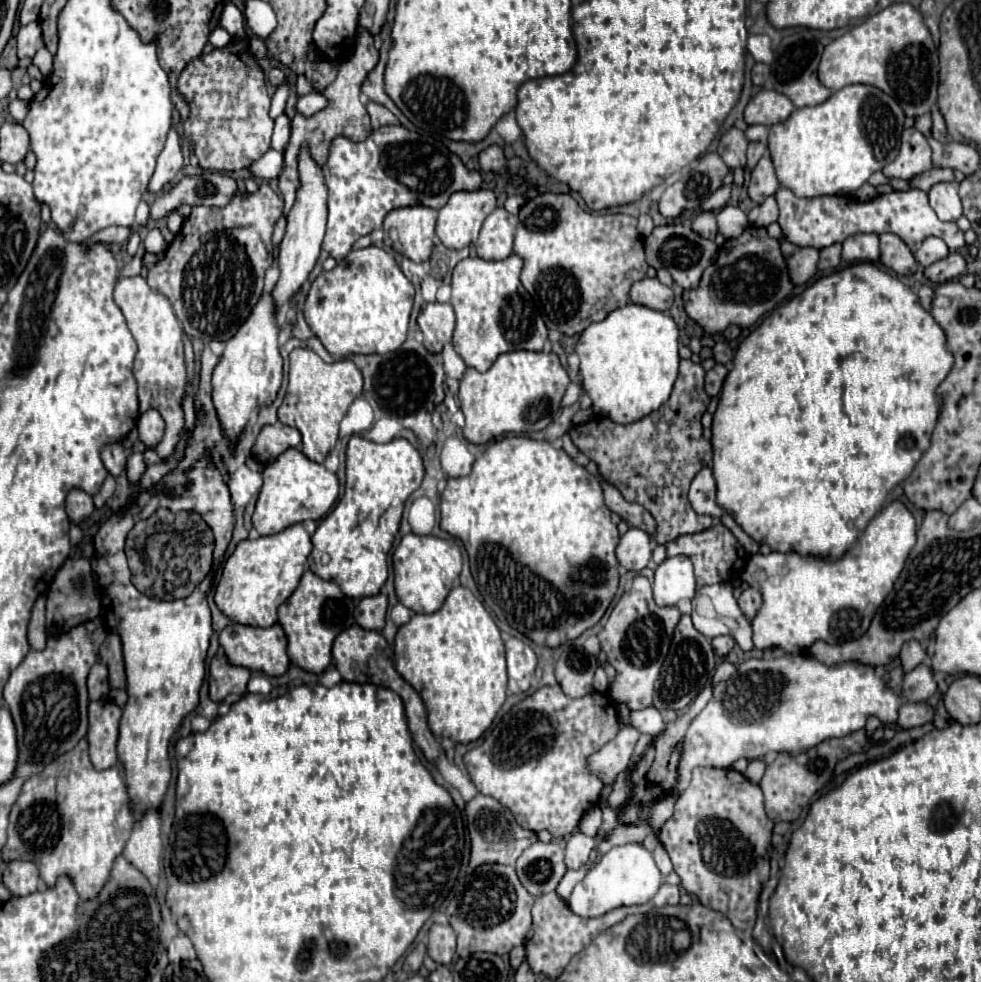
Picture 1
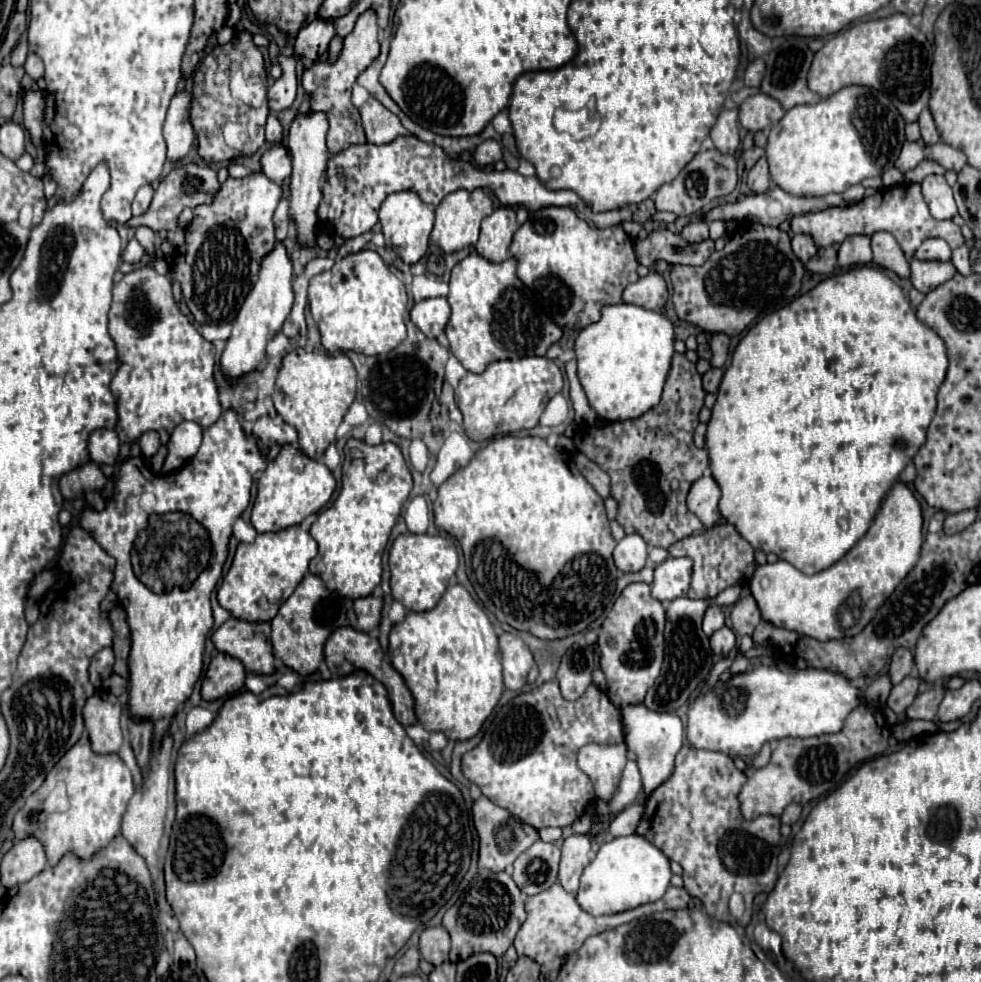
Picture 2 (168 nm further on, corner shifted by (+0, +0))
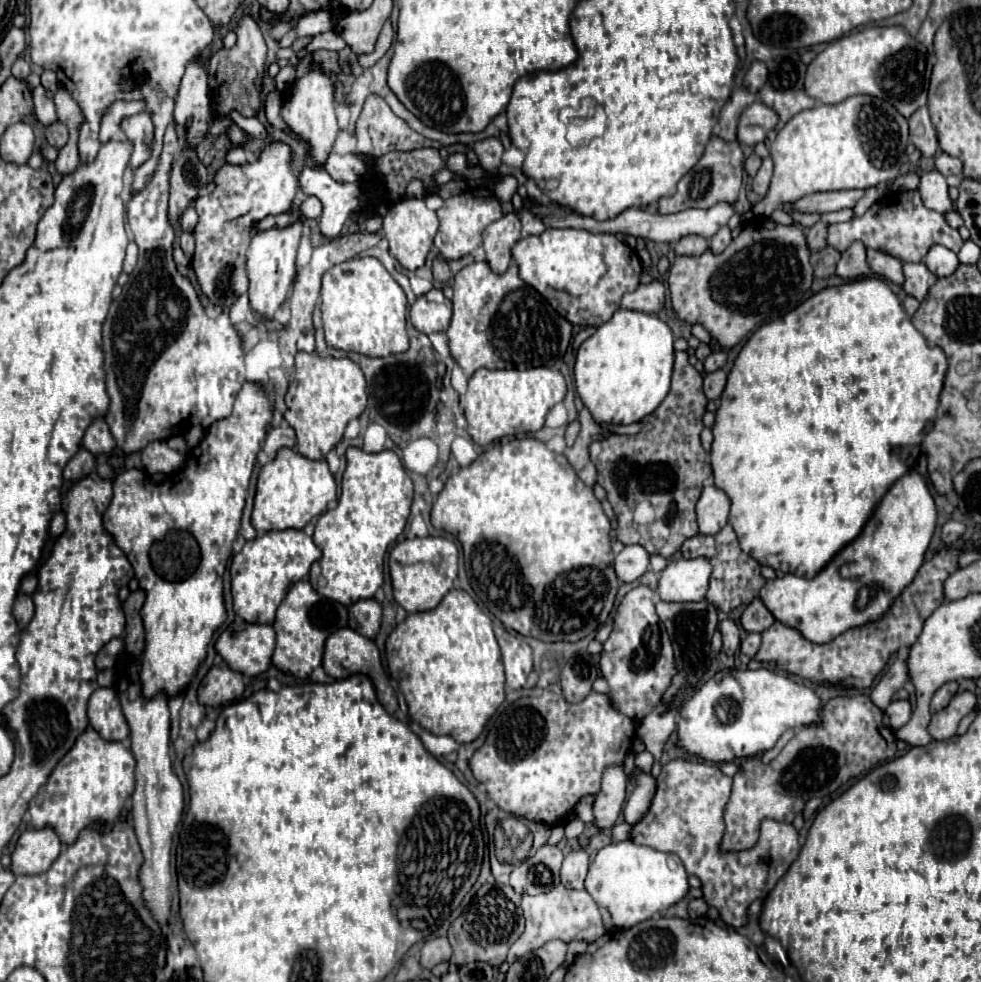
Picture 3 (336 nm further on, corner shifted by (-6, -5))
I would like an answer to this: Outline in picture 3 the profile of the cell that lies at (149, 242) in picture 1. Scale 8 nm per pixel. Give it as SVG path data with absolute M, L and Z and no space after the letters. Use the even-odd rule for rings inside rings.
M131 241L127 245L127 255L125 255L125 261L123 261L123 271L131 273L135 269L135 263L137 263L137 245Z

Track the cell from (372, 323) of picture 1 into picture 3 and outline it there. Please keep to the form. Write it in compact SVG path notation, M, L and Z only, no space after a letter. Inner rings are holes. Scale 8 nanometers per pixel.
M355 257L341 265L331 267L323 275L321 285L321 311L323 311L323 327L325 341L333 349L341 349L347 353L361 353L367 357L387 357L393 353L403 353L409 349L409 337L405 329L407 319L407 297L399 283L389 275L389 271L375 257Z

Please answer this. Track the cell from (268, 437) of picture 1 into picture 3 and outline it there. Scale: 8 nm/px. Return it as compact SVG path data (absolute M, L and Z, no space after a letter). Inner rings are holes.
M283 420L279 427L269 429L267 439L265 439L265 445L263 445L263 451L273 461L277 457L277 451L281 447L294 447L295 444L295 431L289 426L287 421Z

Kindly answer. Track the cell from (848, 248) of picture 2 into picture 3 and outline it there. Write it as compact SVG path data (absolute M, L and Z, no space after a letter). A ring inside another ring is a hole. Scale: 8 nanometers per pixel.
M855 241L845 253L841 253L841 259L837 263L837 275L843 279L855 279L865 277L871 273L871 267L867 265L865 245L861 241Z

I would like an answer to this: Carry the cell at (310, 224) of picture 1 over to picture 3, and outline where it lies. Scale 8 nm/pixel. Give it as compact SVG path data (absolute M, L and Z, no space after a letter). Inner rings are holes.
M315 67L307 75L295 79L293 89L285 97L285 103L281 107L281 117L295 135L299 135L303 141L309 143L309 147L311 147L309 155L311 155L315 167L323 167L331 149L333 149L333 143L335 143L335 137L339 131L335 107L333 107L333 83L331 83L331 79L325 73L317 71Z

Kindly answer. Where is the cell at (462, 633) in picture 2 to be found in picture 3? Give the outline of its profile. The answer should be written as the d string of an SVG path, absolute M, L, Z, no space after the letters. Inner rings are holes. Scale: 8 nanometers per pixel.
M451 589L433 611L407 615L387 639L387 665L409 705L411 719L435 735L449 735L457 743L475 741L497 707L505 701L505 673L498 640L508 631L463 589Z

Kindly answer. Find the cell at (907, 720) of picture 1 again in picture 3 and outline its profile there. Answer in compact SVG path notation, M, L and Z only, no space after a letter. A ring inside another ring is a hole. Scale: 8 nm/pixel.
M951 681L951 683L945 683L937 693L935 693L935 697L933 697L933 701L931 701L931 713L937 713L939 709L943 709L943 707L947 707L947 703L951 701L951 697L957 693L957 681Z

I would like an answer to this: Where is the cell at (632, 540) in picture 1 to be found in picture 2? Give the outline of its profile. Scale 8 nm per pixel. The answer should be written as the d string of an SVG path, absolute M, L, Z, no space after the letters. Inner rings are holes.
M627 534L613 550L615 566L621 572L637 572L647 562L647 544L637 534Z

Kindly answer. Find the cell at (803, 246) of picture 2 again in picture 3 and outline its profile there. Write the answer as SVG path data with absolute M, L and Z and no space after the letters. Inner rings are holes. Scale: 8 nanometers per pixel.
M819 221L807 233L807 247L809 247L809 251L815 253L815 251L823 249L827 245L825 239L827 239L827 225L823 221Z

